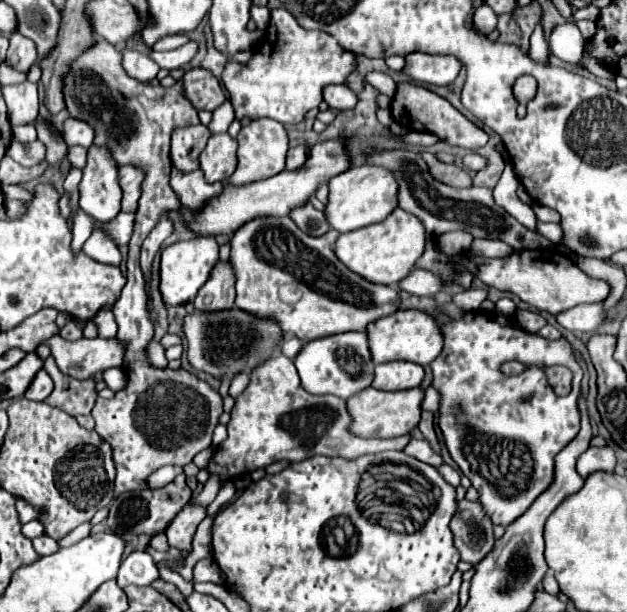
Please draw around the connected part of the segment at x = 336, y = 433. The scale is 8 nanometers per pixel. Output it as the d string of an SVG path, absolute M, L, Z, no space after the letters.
M278 355L256 367L250 375L250 385L236 399L232 409L232 419L228 423L228 437L216 449L208 469L220 475L222 481L232 479L242 473L252 473L254 469L268 467L278 459L290 463L302 461L310 455L342 455L346 459L356 459L366 453L382 453L388 449L404 449L410 435L398 439L360 439L346 433L350 415L346 411L346 401L334 395L310 395L298 379L292 359Z

